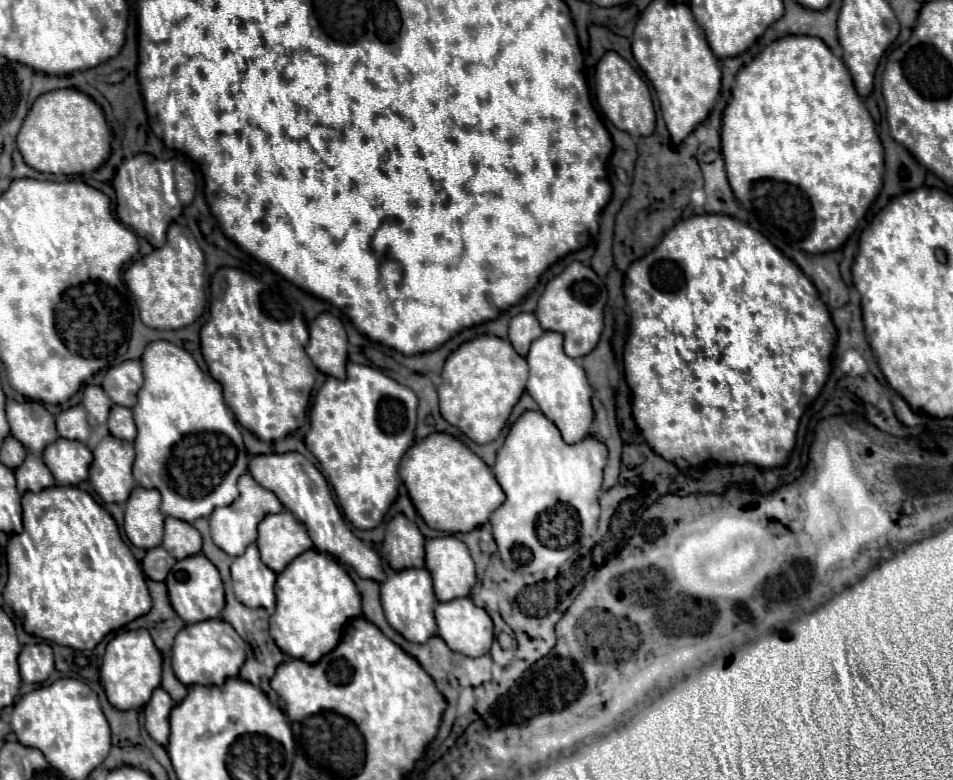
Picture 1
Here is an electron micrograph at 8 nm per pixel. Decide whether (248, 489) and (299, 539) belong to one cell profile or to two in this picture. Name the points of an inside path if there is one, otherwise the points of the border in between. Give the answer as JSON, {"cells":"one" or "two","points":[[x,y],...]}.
{"cells":"two","points":[[256,543],[258,538],[258,527],[259,524],[263,521],[263,518],[265,518],[265,516],[268,516],[269,514],[278,514],[286,511]]}

